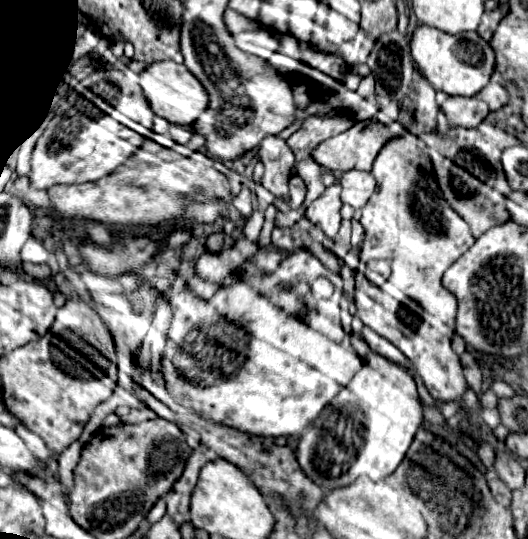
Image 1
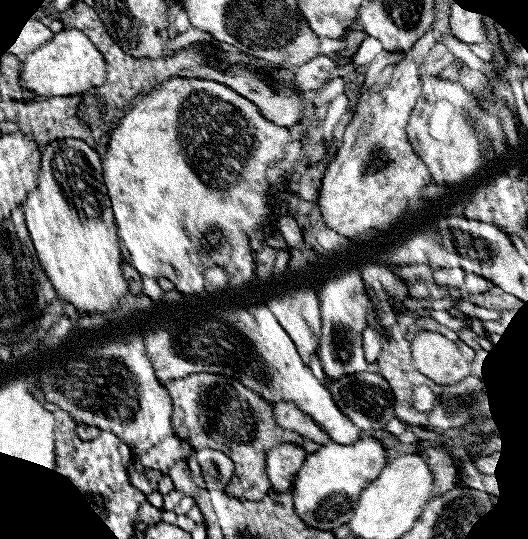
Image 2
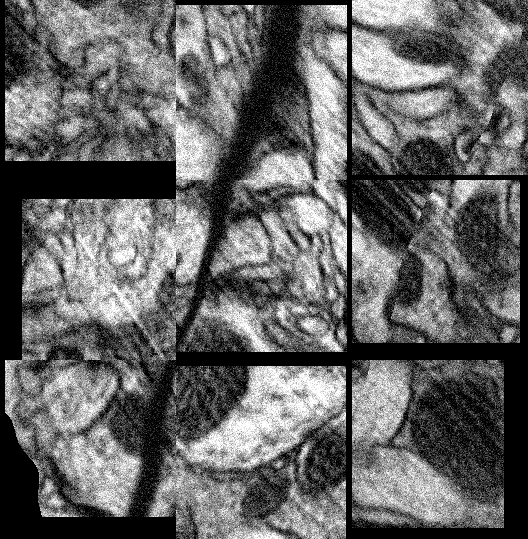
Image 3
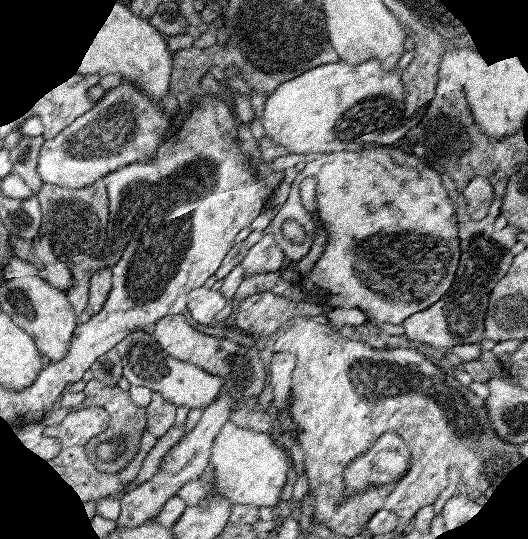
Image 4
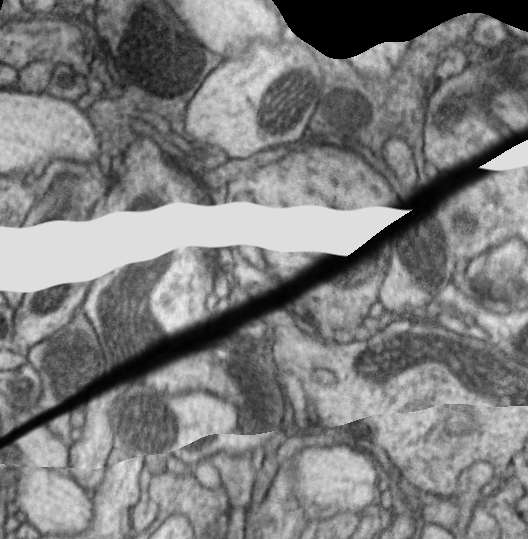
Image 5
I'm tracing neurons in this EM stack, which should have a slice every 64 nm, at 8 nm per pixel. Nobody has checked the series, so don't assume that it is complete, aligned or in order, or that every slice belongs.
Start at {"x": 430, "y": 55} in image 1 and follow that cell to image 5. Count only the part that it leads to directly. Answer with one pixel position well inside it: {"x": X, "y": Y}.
{"x": 32, "y": 448}

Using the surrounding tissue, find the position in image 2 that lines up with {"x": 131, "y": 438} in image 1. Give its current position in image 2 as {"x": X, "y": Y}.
{"x": 155, "y": 13}

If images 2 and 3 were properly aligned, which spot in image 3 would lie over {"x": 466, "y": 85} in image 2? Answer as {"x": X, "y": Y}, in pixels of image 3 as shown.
{"x": 90, "y": 249}

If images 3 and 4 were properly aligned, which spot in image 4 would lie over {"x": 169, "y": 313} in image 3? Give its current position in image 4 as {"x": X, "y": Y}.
{"x": 395, "y": 372}

